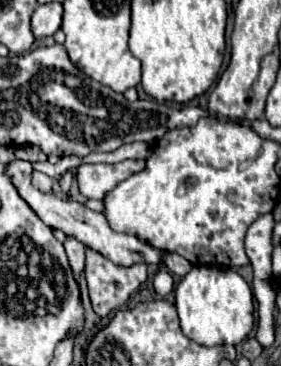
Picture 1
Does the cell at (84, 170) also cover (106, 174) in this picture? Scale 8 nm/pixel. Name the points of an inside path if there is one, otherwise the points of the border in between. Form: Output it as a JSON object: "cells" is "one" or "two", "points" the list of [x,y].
{"cells":"one","points":[[104,179]]}

